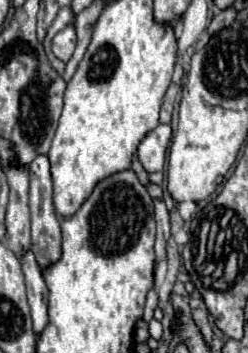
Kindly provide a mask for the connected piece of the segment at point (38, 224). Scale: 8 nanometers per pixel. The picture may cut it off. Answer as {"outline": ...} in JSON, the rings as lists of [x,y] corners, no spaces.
{"outline":[[[37,155],[33,163],[29,165],[29,211],[31,211],[31,239],[33,239],[33,255],[39,263],[41,271],[53,265],[61,259],[61,227],[59,217],[53,209],[53,185],[51,185],[51,171],[49,171],[49,159],[45,155]]]}

